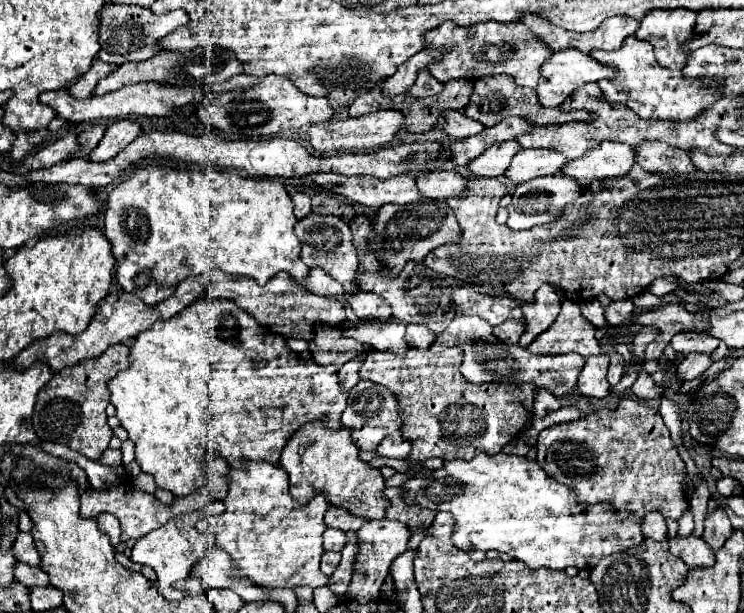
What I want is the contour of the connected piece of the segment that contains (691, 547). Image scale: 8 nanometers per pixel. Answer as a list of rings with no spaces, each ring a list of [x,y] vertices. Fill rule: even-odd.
[[[674,536],[668,540],[670,552],[674,556],[680,556],[690,568],[696,566],[710,566],[714,564],[714,550],[702,540],[702,536]]]

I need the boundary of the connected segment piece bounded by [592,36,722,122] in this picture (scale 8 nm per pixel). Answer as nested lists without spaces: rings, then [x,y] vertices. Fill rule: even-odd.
[[[628,36],[620,50],[614,52],[596,50],[592,52],[592,58],[596,58],[600,64],[618,68],[618,76],[614,80],[598,82],[606,100],[610,100],[612,104],[626,104],[640,118],[678,120],[678,122],[692,120],[694,116],[700,116],[706,108],[710,108],[710,104],[714,104],[718,96],[722,96],[722,84],[714,84],[714,80],[686,80],[682,72],[662,68],[656,62],[650,44],[634,36]]]

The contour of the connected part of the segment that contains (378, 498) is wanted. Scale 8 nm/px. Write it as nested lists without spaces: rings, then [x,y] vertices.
[[[310,422],[300,430],[290,434],[282,456],[280,466],[290,476],[290,494],[300,502],[308,502],[314,494],[324,492],[328,502],[334,506],[344,506],[352,514],[366,518],[382,518],[388,508],[388,500],[382,496],[386,482],[378,468],[372,468],[368,462],[358,458],[358,446],[350,438],[350,428],[340,426],[332,430],[326,422]]]

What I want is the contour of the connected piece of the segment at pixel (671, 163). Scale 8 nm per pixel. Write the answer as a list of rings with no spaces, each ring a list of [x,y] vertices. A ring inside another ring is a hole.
[[[660,140],[644,142],[642,146],[638,146],[636,162],[648,172],[668,174],[668,176],[698,172],[698,170],[694,170],[694,164],[692,164],[688,152],[674,148],[666,142],[660,142]]]

